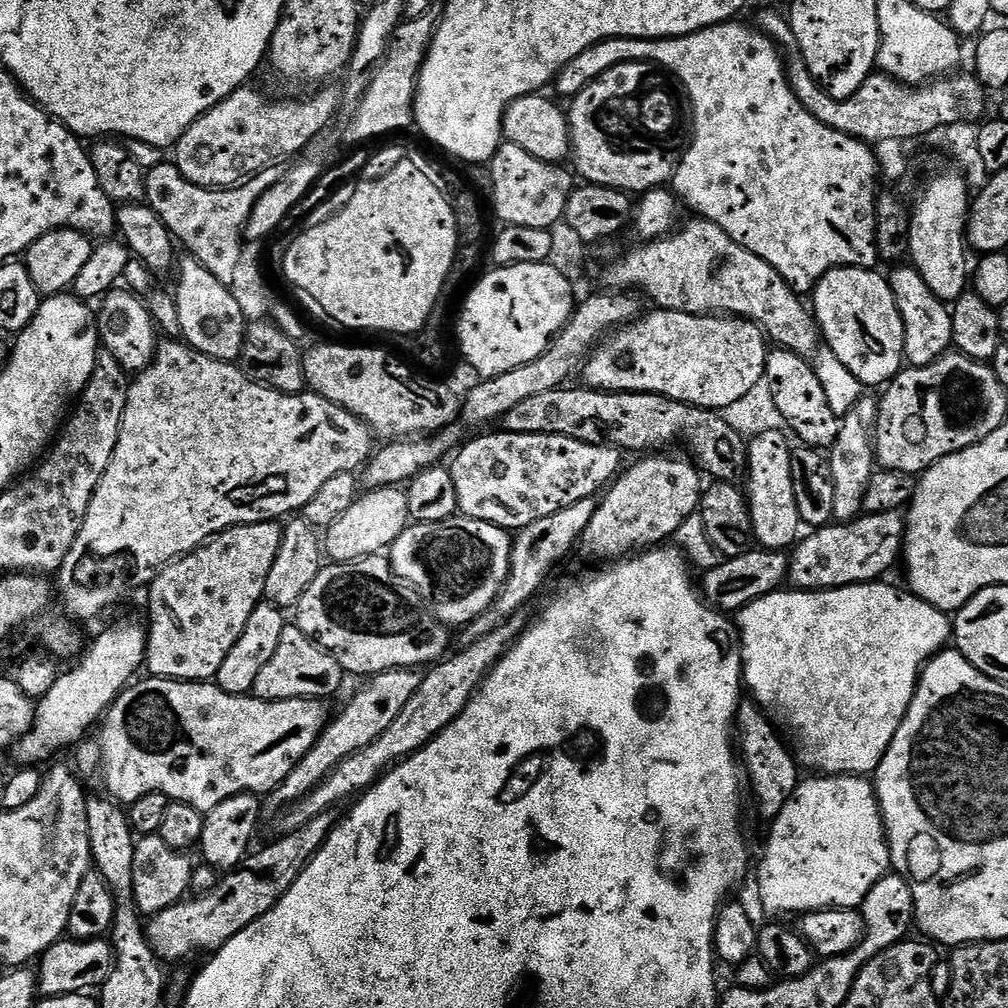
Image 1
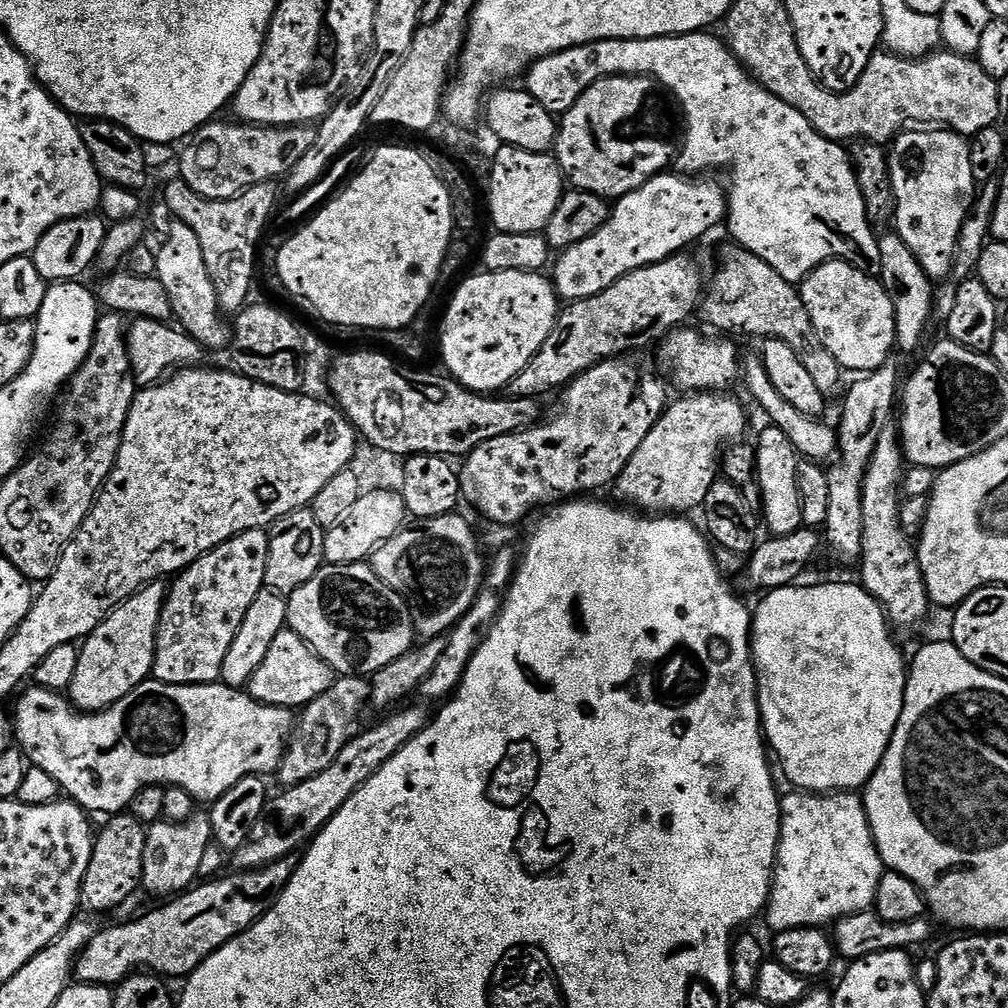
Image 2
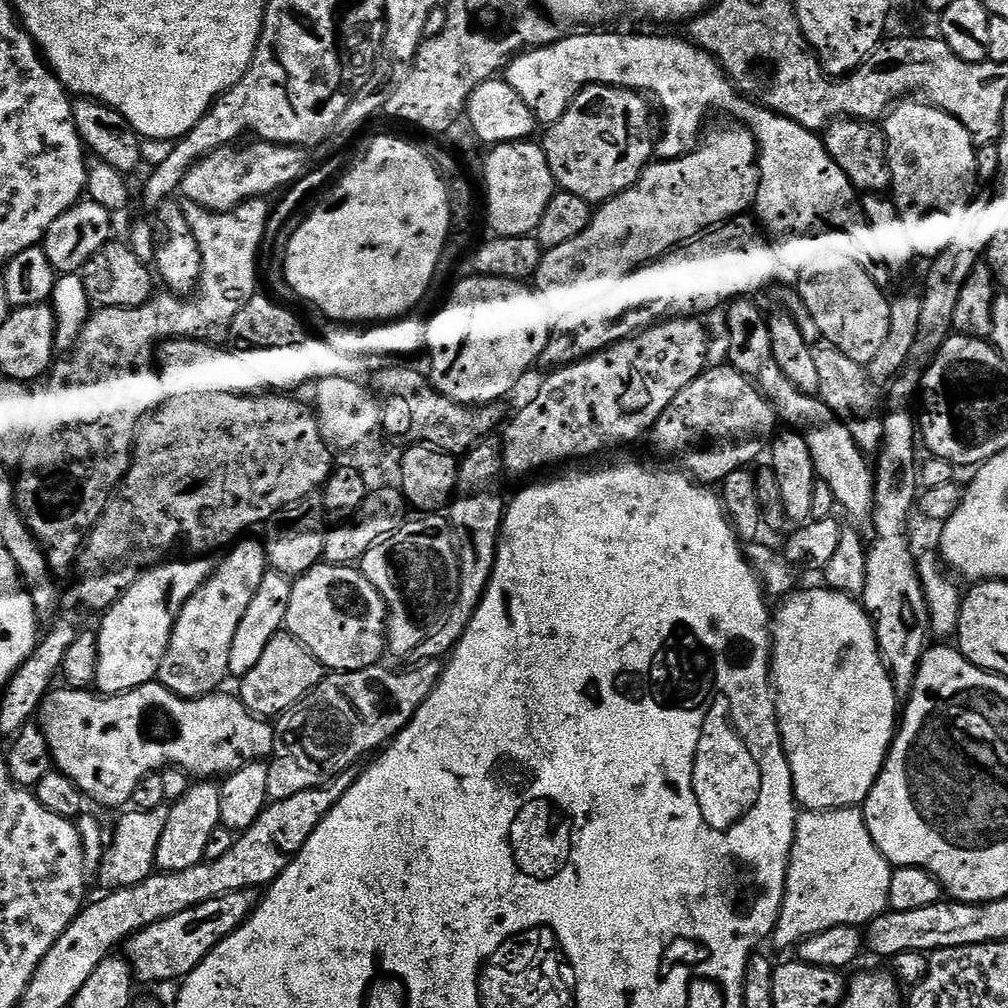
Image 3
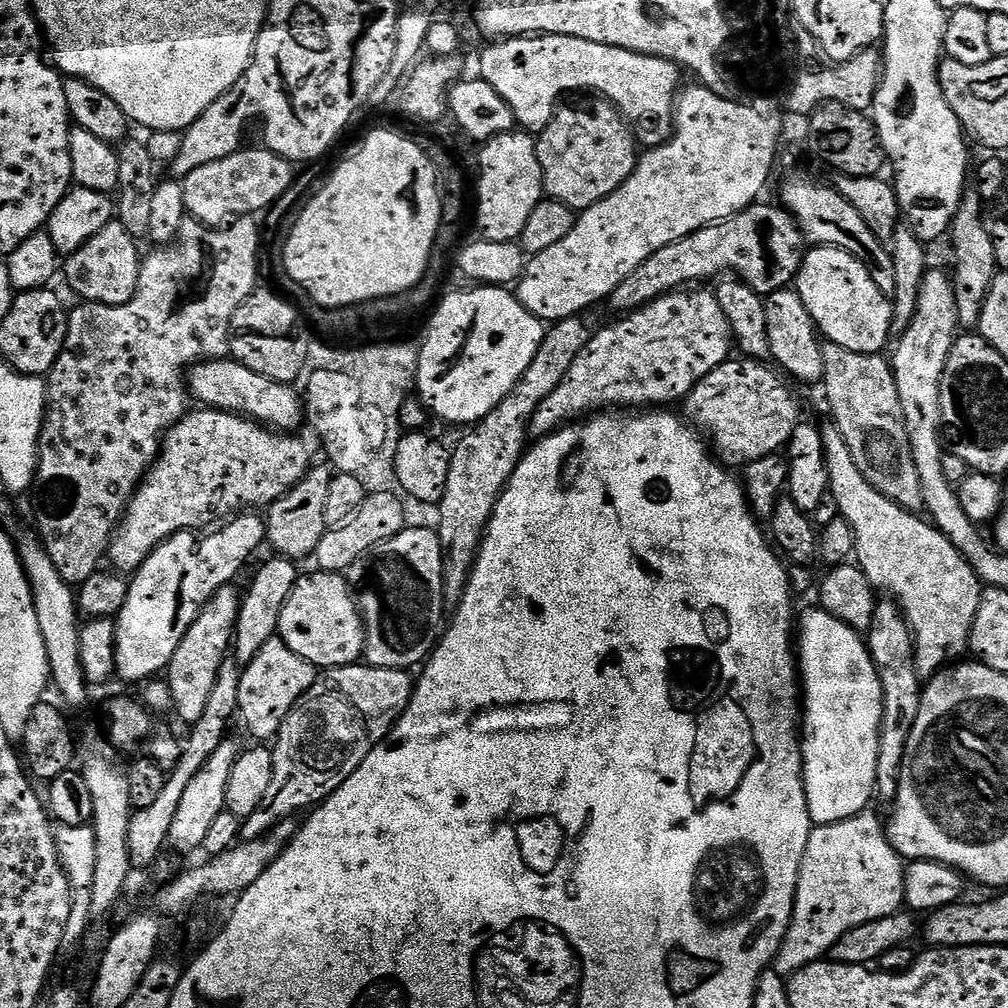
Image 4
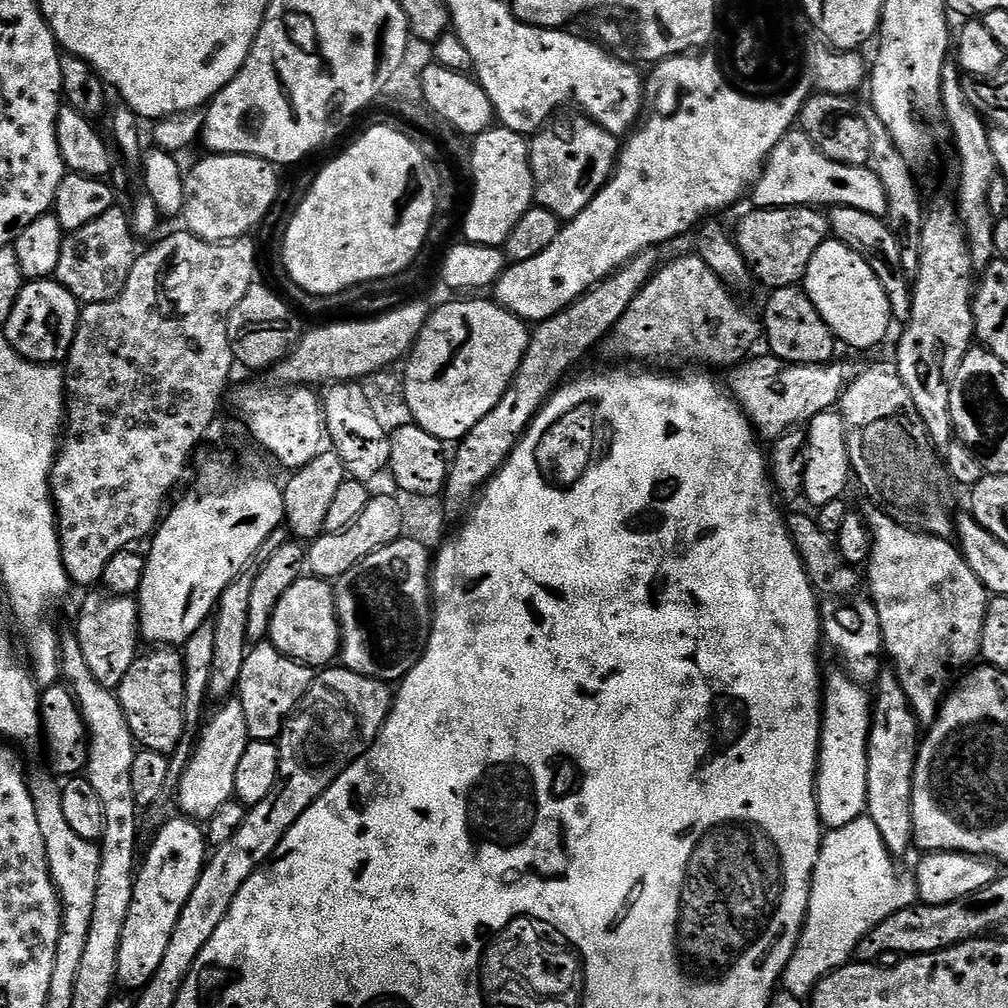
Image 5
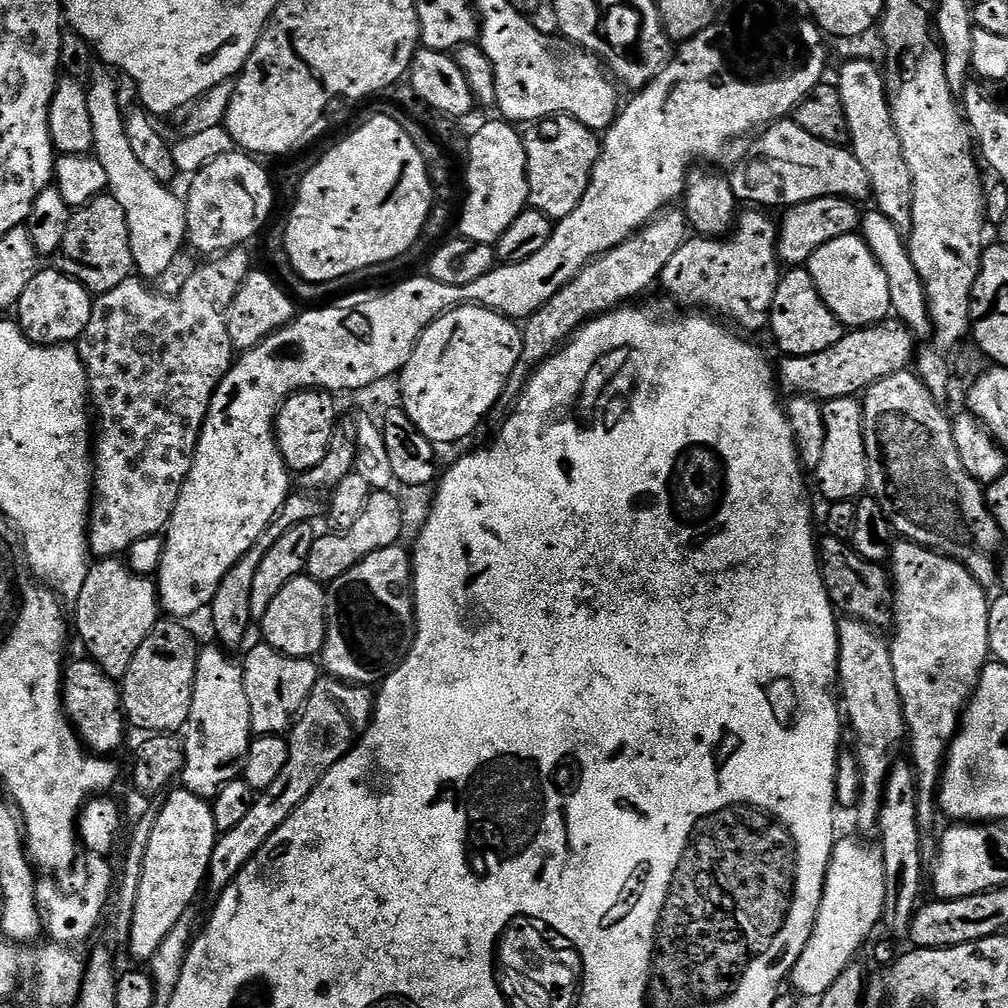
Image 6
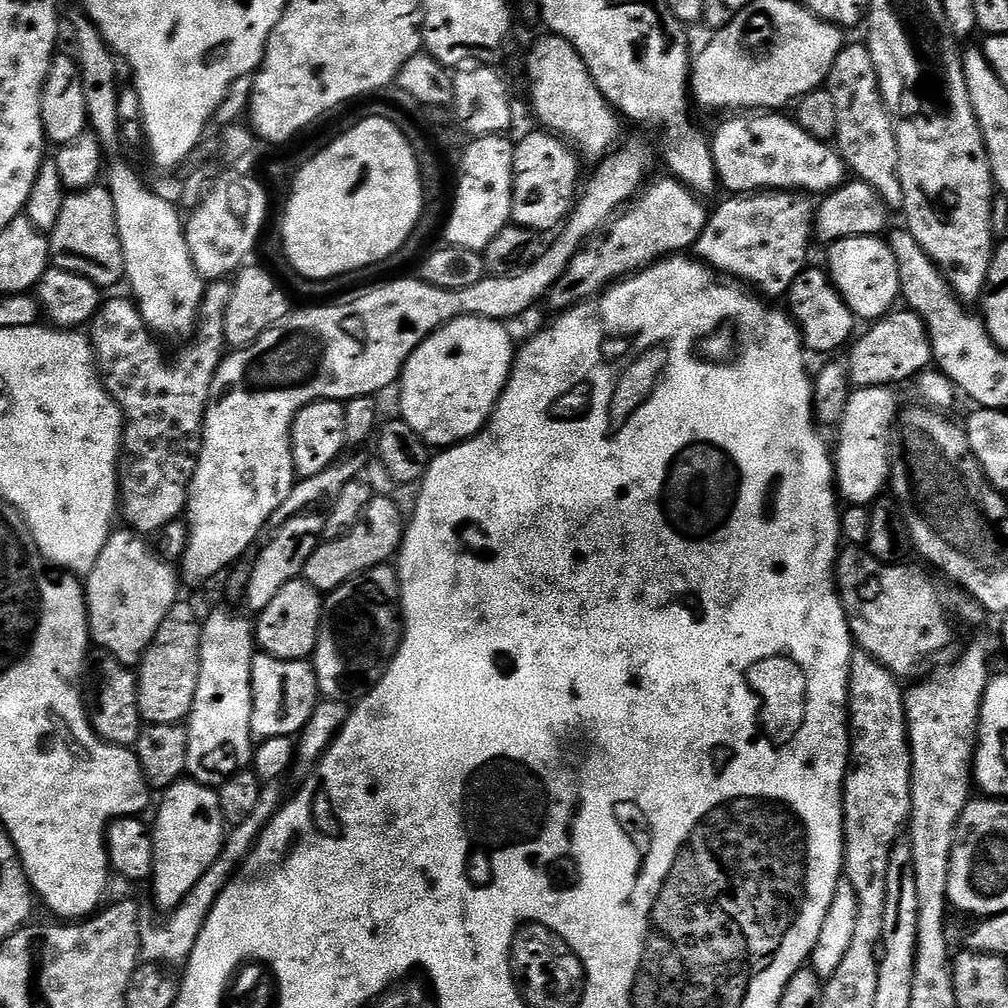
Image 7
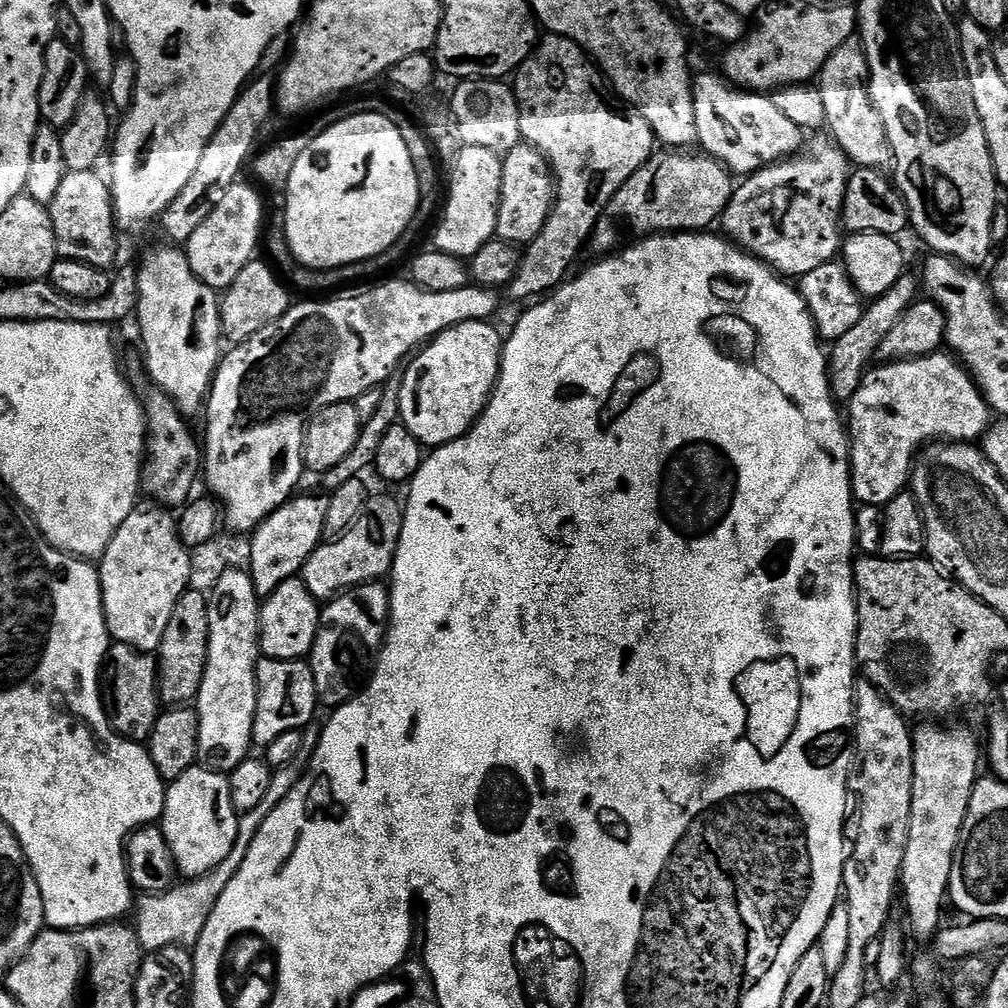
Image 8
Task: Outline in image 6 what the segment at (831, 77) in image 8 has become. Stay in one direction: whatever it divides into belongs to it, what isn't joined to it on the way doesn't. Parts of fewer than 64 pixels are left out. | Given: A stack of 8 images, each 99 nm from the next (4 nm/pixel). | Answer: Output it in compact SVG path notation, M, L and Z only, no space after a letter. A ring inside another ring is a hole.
M852 60L841 66L840 77L835 77L834 83L842 98L842 110L846 110L852 153L862 162L866 178L870 178L870 196L873 201L876 199L875 211L890 218L898 234L907 238L912 235L914 226L914 178L910 178L910 166L906 166L902 142L894 126L886 76L868 60Z

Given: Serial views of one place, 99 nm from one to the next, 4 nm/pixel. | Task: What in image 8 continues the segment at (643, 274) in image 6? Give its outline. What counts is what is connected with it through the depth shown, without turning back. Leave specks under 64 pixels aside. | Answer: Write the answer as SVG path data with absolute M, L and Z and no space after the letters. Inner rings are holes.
M660 150L657 151L652 157L646 161L638 171L626 182L626 186L622 186L618 190L618 194L614 194L610 198L610 202L606 206L604 215L600 217L600 221L596 223L596 229L592 232L592 238L590 241L590 248L594 251L600 252L599 254L612 254L617 251L620 236L636 236L632 238L647 238L650 236L658 236L661 234L675 234L678 232L703 232L711 229L711 224L721 219L726 210L726 206L730 202L732 193L734 191L734 176L733 173L729 172L724 165L720 164L715 160L713 156L707 154L699 154L700 156L691 156L693 153L688 150Z

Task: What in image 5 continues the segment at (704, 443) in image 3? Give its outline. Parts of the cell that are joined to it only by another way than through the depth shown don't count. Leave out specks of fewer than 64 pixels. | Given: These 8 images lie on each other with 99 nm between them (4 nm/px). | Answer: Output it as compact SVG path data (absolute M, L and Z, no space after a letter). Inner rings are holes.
M771 354L763 355L764 356L760 357L757 355L755 358L749 359L747 362L739 365L739 367L733 371L736 373L732 376L732 388L730 384L731 395L735 397L737 401L742 402L744 412L748 415L749 420L752 421L752 427L756 429L761 437L769 436L769 438L775 438L783 436L789 428L807 425L808 421L814 418L814 414L835 409L840 403L840 395L844 392L845 388L847 388L849 380L851 380L854 375L854 368L851 368L848 364L836 364L837 362L829 362L827 364L791 364L785 360L779 360L778 357Z

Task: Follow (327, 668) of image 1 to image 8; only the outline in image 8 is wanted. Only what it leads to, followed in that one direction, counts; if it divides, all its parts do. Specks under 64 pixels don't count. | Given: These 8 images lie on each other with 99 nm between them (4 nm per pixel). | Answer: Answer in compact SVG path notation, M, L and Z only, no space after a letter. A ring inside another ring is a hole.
M269 660L256 662L256 713L252 743L257 749L266 750L274 738L287 732L299 732L317 715L316 683L311 663L302 660Z

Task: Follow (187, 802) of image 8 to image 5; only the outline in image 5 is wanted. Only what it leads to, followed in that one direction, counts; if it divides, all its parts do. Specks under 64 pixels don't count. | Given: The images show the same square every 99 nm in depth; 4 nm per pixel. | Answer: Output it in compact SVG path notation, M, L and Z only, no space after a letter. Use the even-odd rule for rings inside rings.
M183 815L165 819L156 829L152 845L143 853L142 863L136 873L134 886L134 902L130 902L130 914L126 914L126 926L122 926L122 942L118 946L117 981L128 988L139 990L154 978L154 970L162 966L162 957L166 954L166 946L170 946L170 934L174 934L174 926L186 906L190 902L190 894L194 894L194 886L202 874L206 863L206 832L197 821Z

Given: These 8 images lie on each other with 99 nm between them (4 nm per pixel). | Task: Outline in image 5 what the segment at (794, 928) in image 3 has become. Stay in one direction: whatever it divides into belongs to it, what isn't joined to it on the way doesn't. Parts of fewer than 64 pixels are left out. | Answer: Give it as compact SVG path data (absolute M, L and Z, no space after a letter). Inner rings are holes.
M866 814L846 826L823 833L818 862L812 875L804 929L800 932L800 940L790 962L784 968L783 991L801 998L809 997L819 980L853 959L860 939L868 936L870 930L878 926L878 922L890 918L890 914L898 910L906 910L910 905L917 903L915 883L909 877L907 880L906 877L899 876L895 863L897 864L897 861L892 851L888 849L886 842L882 842L882 833L878 831L878 826L874 826L874 822Z

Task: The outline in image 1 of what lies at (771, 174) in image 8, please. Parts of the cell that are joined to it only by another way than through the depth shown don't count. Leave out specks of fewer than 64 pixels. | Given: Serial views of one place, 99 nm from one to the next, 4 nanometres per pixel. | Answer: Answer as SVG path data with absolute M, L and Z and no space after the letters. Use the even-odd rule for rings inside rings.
M503 430L491 432L477 435L480 437L470 441L468 445L465 443L451 457L453 460L452 464L450 463L450 471L454 478L454 490L458 490L459 515L490 522L499 528L519 530L576 502L595 497L615 481L622 468L621 449L607 444L587 444L565 436L514 434Z

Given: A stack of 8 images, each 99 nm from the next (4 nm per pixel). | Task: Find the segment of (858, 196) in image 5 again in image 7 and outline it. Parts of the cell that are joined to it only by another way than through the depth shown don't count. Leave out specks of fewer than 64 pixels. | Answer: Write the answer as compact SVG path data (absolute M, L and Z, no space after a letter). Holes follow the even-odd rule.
M732 114L724 120L716 128L716 133L711 133L710 143L712 145L712 153L714 154L714 166L716 167L717 181L722 185L723 191L728 194L759 194L762 192L794 192L799 190L804 194L813 194L812 192L820 192L819 194L827 194L835 192L849 179L850 169L844 160L840 157L839 151L831 143L814 138L810 134L806 134L806 130L802 130L796 121L784 114Z

